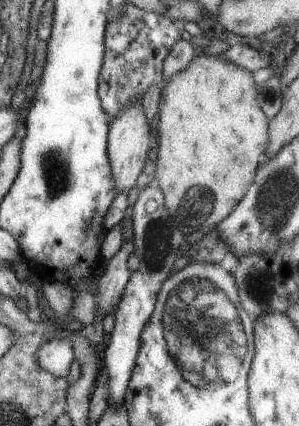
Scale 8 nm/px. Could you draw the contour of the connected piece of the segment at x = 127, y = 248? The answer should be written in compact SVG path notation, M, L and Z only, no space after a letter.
M126 239L109 261L109 266L98 280L95 297L99 304L99 315L97 320L102 320L119 303L125 284L128 282L131 272L128 270L128 255L133 253L135 244L133 239Z

